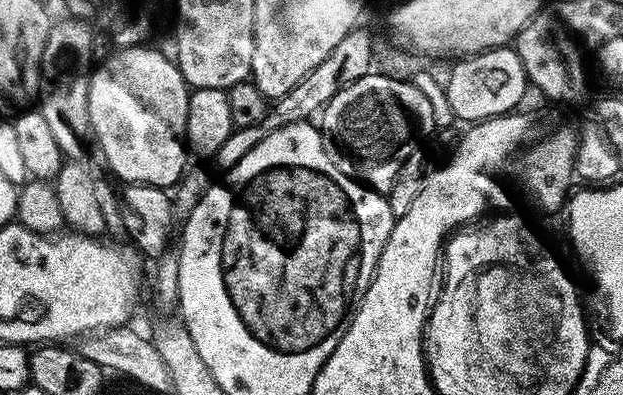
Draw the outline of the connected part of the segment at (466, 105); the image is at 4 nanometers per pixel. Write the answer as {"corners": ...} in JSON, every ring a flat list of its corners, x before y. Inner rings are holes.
{"corners":[[510,45,495,46,492,50,483,50,479,54,468,54,467,57,458,59,455,66,445,77,445,89,449,108,453,108,456,119,463,124,484,122,487,118,499,118,502,114,510,114,515,106,529,91,527,73,521,64,521,56]]}

